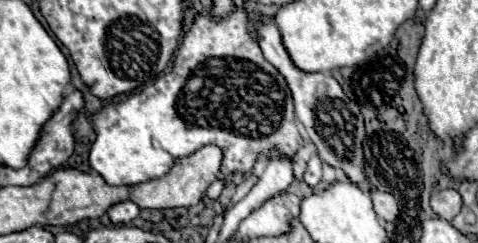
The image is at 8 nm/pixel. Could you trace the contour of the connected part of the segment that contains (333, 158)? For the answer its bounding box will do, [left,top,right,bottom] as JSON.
[257,18,399,222]

